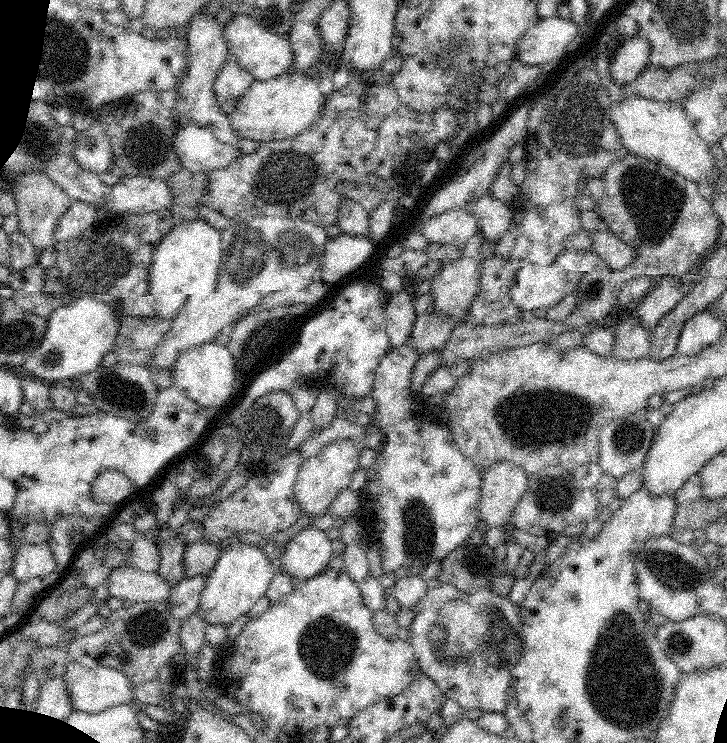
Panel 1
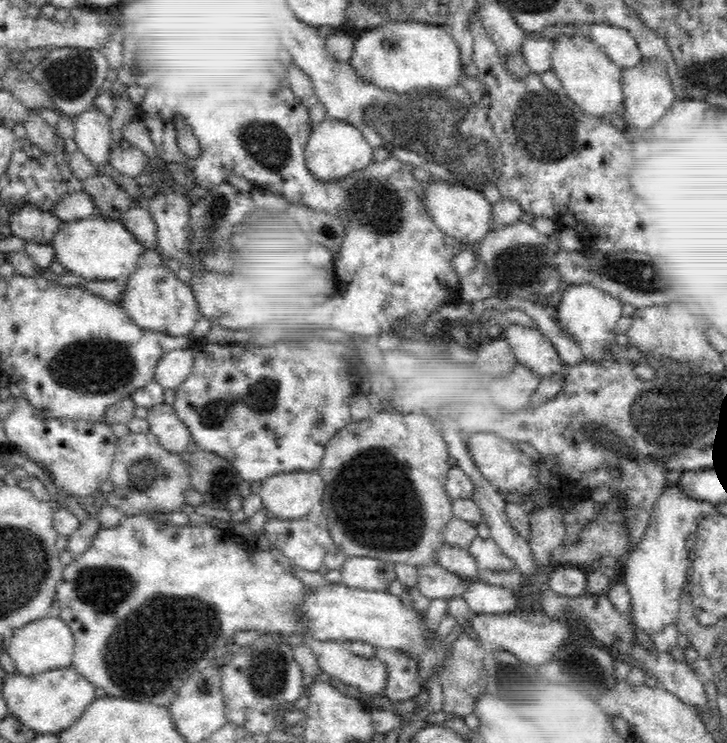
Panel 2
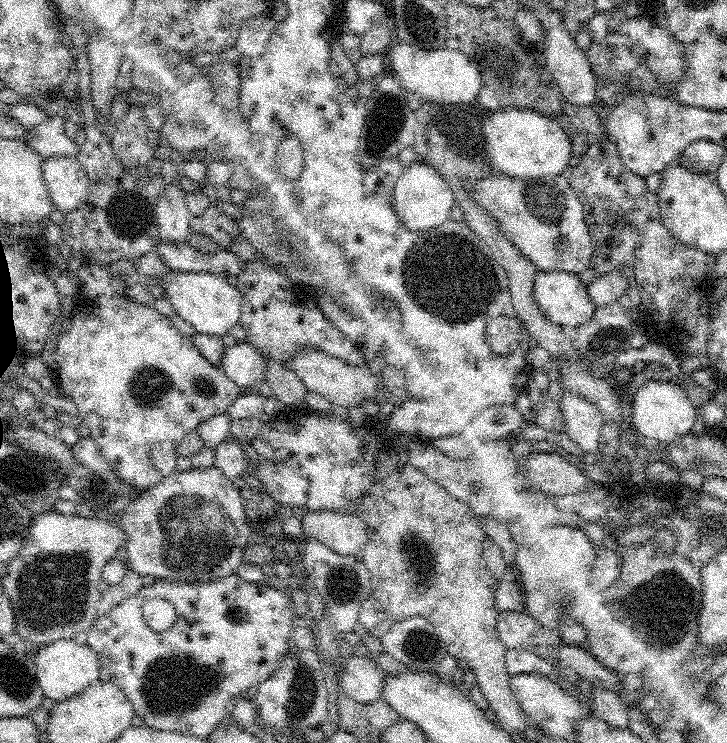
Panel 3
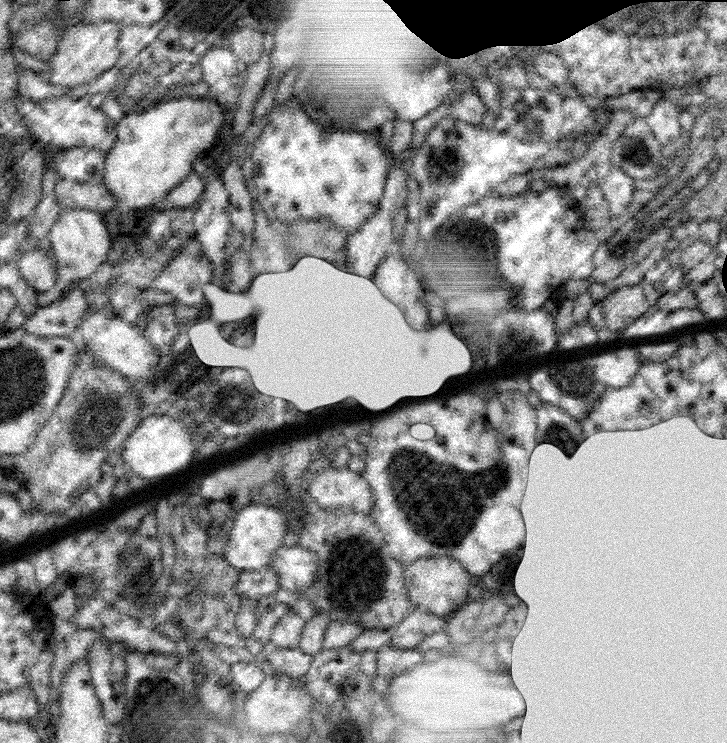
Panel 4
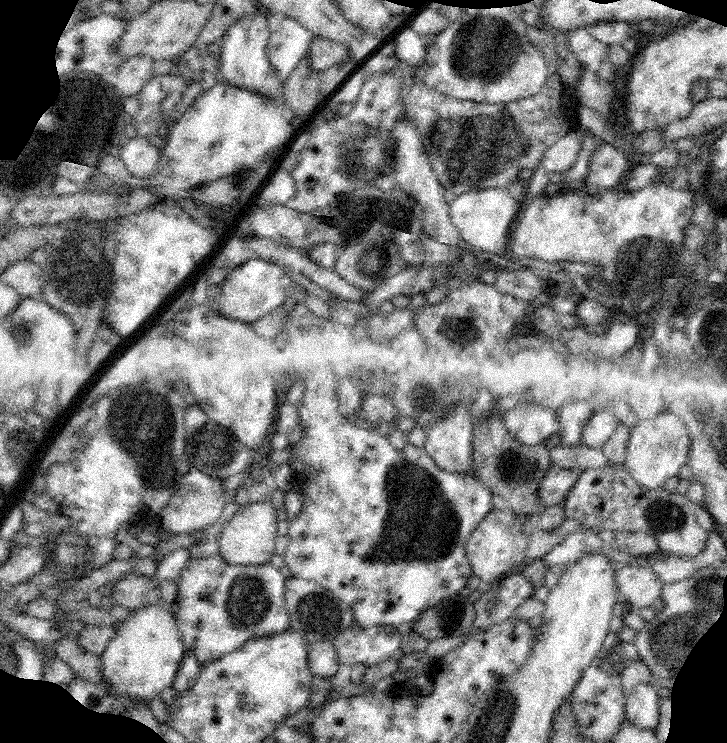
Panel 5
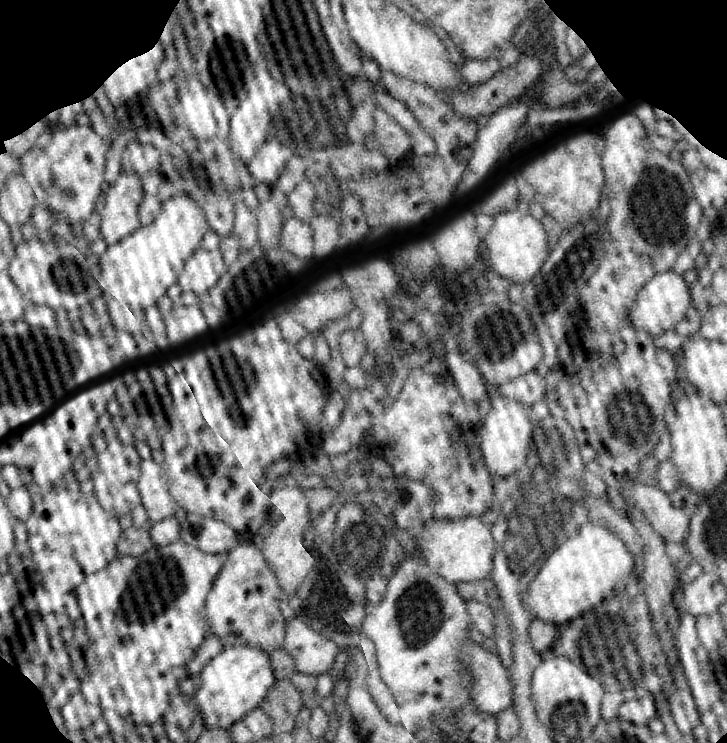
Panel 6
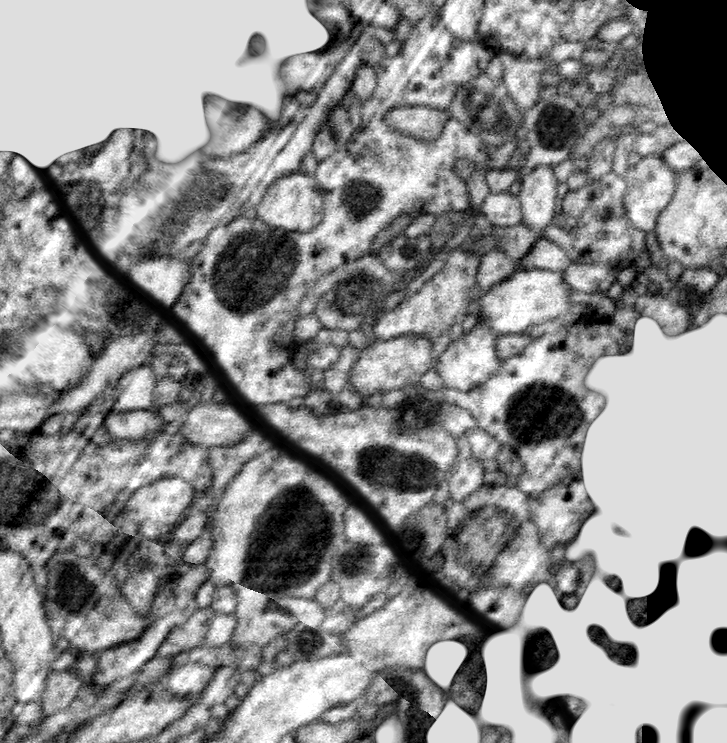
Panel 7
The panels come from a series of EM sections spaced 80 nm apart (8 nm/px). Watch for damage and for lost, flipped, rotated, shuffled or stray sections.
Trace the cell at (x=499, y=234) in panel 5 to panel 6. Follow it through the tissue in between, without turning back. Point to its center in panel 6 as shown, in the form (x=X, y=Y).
(x=516, y=247)

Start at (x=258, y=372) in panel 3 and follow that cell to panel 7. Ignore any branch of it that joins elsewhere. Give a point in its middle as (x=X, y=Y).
(x=466, y=363)

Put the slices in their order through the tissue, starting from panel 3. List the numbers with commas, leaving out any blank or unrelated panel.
3, 1, 7, 2, 6, 4, 5

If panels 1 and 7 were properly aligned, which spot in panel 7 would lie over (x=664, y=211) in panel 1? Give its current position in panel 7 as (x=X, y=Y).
(x=79, y=603)

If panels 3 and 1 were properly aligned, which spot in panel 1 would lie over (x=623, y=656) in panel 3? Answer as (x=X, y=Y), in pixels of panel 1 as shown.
(x=705, y=237)

